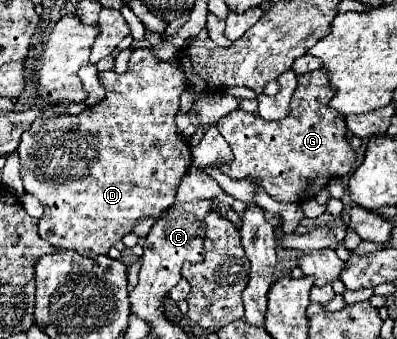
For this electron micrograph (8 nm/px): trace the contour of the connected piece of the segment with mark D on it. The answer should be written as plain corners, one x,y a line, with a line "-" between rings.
140,47
130,55
130,69
126,73
118,75
106,71
100,73
100,81
106,89
106,99
86,107
80,115
36,119
18,147
24,189
26,193
36,195
44,207
44,215
38,221
40,237
54,247
72,249
82,257
108,255
110,247
134,231
136,221
160,215
168,209
192,163
190,145
178,135
174,119
180,105
180,93
188,87
176,57
162,61
150,47

